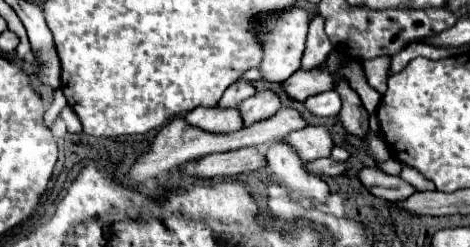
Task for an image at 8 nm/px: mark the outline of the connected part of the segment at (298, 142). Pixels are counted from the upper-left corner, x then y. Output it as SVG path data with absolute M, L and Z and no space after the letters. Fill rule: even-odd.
M306 126L302 130L290 132L282 140L296 150L302 162L312 162L312 160L330 156L330 150L334 146L332 136L324 126Z

